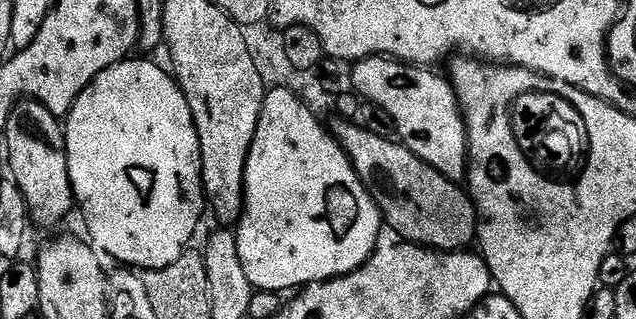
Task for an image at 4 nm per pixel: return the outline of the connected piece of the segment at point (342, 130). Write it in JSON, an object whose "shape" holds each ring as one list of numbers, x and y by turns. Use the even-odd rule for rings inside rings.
{"shape":[[353,121,336,124,332,127,332,134,346,150,360,181,382,211,385,226,389,230,391,227,398,234,395,236,420,247,433,247,436,251,461,251,475,242,478,234,478,212,474,209,474,200,463,188,462,191,458,188,461,186,455,180,444,178,440,172,432,169,432,165,428,165,420,157,413,155,407,147,402,146,401,142,385,135,368,133]]}

